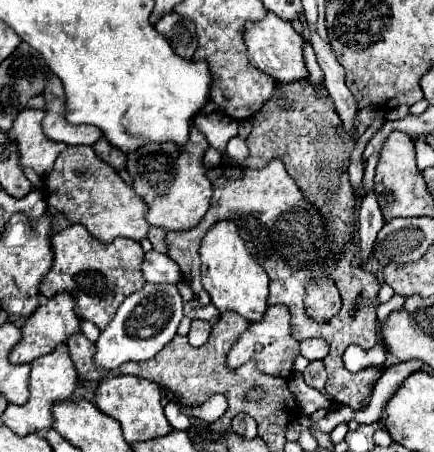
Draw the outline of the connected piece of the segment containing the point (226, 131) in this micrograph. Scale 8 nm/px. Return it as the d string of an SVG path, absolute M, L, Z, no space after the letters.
M212 114L212 120L208 116L198 116L194 120L194 126L206 136L208 144L212 148L216 148L222 154L222 158L226 160L228 158L226 156L226 144L228 144L230 138L236 136L238 122L232 120L232 118L222 118L218 114Z

